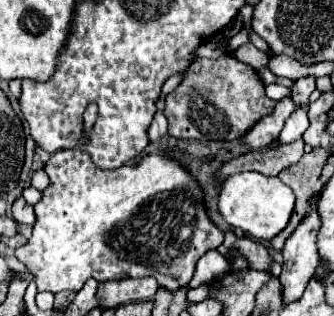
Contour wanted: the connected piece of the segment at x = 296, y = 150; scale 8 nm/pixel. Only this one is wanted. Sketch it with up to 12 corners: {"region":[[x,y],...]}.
{"region":[[297,139],[265,153],[247,153],[221,167],[221,175],[257,171],[279,175],[304,154]]}

